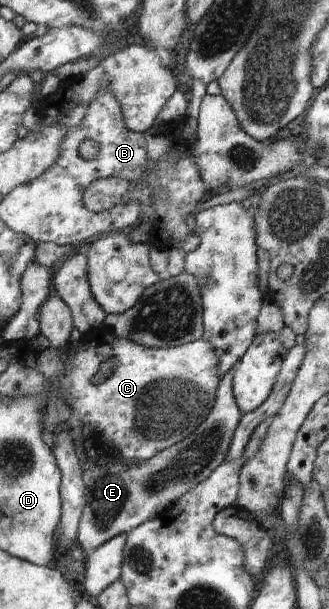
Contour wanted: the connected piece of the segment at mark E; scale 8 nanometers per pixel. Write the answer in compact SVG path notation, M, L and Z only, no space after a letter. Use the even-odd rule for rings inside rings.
M234 367L222 375L216 390L214 407L204 423L196 427L188 437L156 453L145 463L127 463L123 459L116 459L115 463L97 466L95 459L101 454L99 446L94 444L92 437L84 441L88 460L86 469L82 469L86 505L77 530L78 547L82 550L96 549L109 539L128 533L141 523L173 509L182 495L208 479L212 471L228 457L236 425L243 416L234 397L233 377Z

